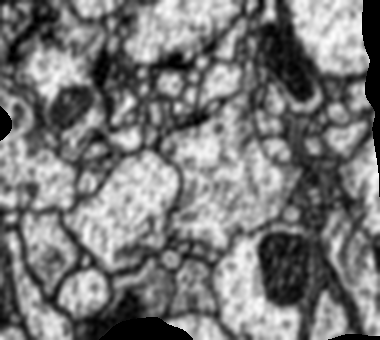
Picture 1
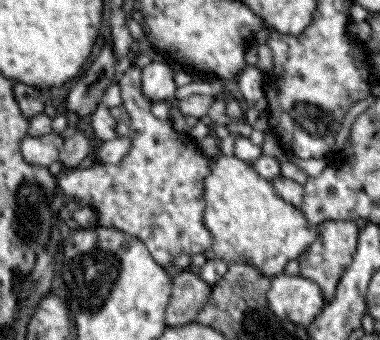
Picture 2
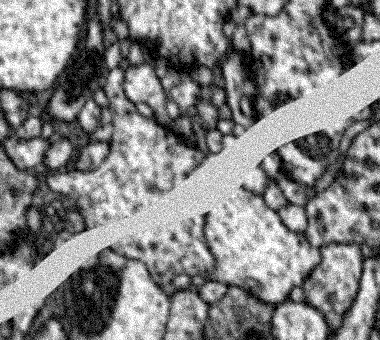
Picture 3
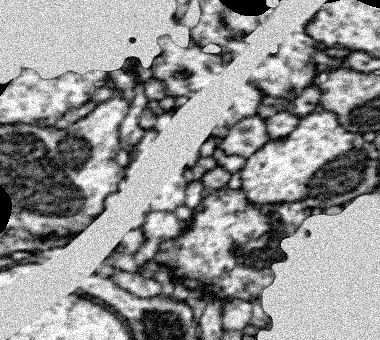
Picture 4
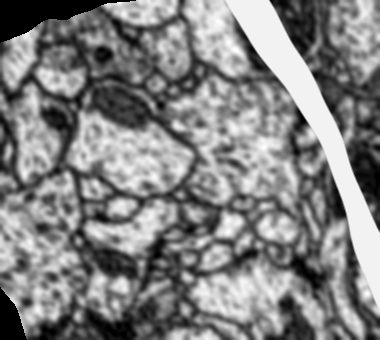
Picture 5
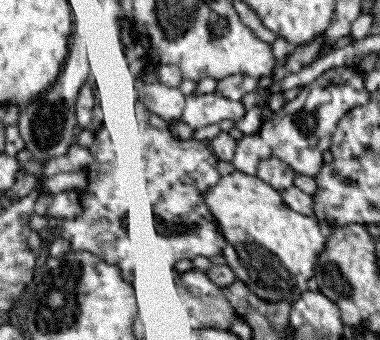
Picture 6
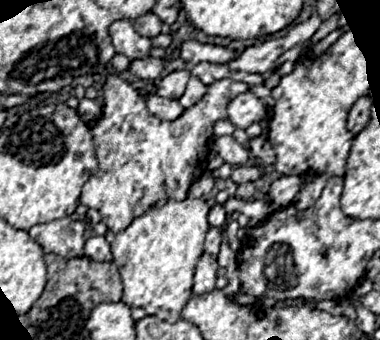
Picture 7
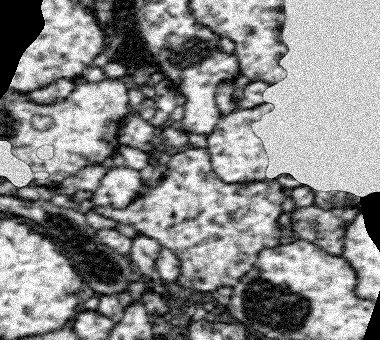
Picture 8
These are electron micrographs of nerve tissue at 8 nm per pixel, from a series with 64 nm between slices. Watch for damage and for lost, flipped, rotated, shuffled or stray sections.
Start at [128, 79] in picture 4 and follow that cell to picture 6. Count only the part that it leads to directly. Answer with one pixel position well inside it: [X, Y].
[303, 56]

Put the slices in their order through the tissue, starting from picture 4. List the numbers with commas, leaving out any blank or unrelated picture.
4, 6, 5, 8, 1, 3, 2, 7

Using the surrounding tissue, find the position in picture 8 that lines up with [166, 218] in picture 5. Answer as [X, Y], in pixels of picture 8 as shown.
[194, 119]

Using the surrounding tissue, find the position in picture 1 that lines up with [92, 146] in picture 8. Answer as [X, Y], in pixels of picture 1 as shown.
[190, 46]

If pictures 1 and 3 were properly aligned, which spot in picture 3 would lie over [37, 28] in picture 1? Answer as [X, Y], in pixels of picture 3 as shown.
[323, 32]

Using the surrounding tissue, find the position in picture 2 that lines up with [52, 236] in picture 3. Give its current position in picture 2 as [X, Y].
[65, 241]

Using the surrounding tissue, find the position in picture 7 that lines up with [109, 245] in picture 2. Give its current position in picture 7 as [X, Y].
[70, 143]

